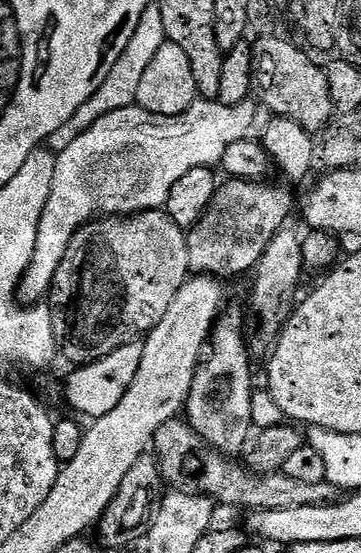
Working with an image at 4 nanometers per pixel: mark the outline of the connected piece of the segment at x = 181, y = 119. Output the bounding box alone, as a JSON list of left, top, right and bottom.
[18,101,246,305]

